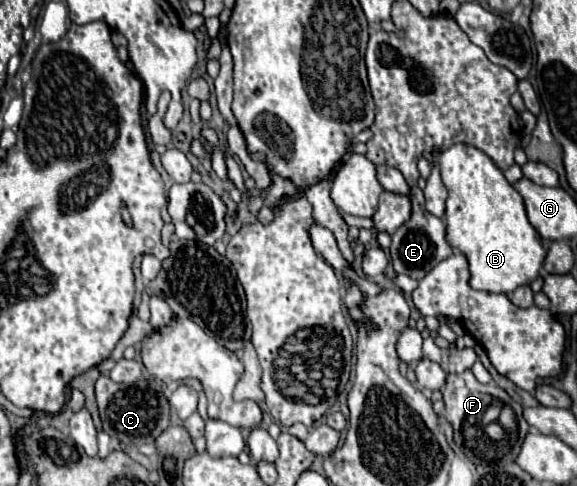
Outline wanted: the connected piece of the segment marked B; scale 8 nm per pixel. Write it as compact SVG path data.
M453 144L451 148L443 150L439 156L439 170L445 188L449 192L447 210L445 210L447 242L465 254L471 272L469 286L491 294L511 294L515 288L531 284L541 274L545 248L541 244L539 234L527 220L521 194L505 180L503 172L493 164L493 160L485 152L477 150L475 146Z

